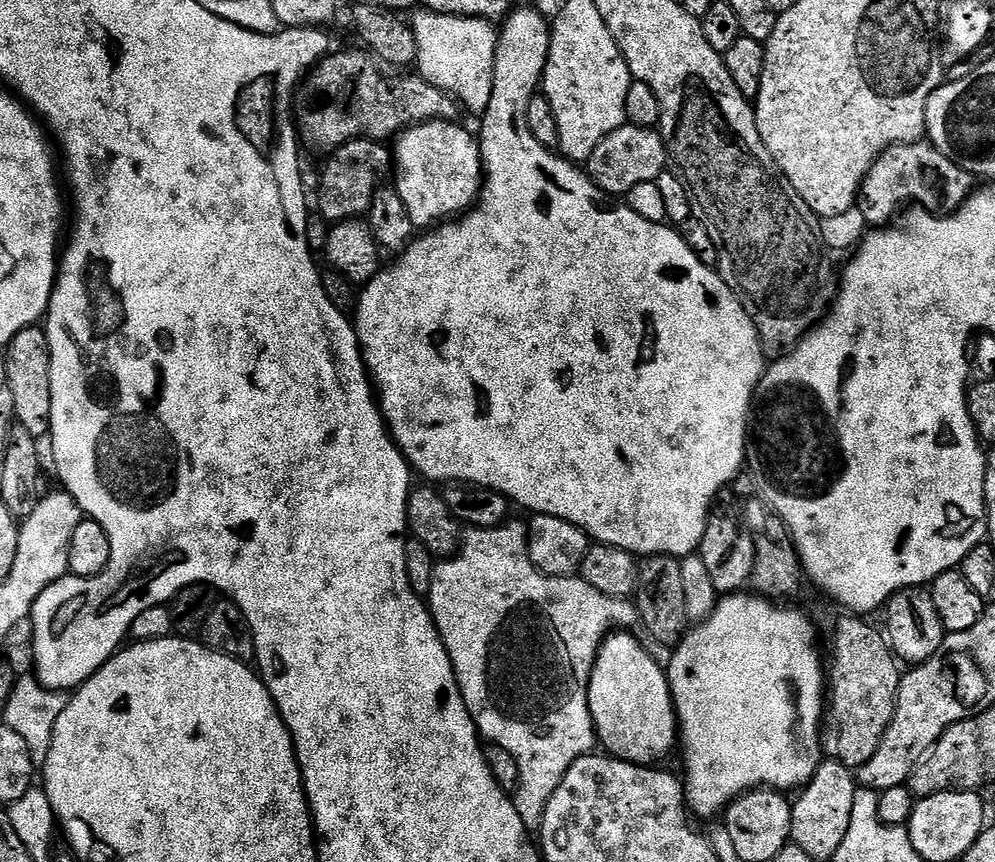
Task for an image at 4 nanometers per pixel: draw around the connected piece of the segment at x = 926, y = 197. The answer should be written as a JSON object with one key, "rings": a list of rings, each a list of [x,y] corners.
{"rings":[[[931,142],[893,144],[891,148],[885,148],[864,177],[858,209],[868,226],[884,226],[905,206],[915,204],[933,214],[951,214],[964,205],[973,191],[974,177],[950,162],[950,158],[943,156]]]}

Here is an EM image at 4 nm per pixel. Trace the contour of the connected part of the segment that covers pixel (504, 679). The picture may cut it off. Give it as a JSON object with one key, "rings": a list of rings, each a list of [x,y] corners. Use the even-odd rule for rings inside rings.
{"rings":[[[512,518],[507,524],[500,524],[496,528],[468,528],[463,533],[460,547],[455,553],[437,563],[434,570],[434,582],[430,586],[430,594],[426,597],[426,603],[428,611],[432,613],[432,620],[436,623],[438,634],[446,646],[446,654],[450,654],[450,662],[460,687],[460,693],[466,702],[466,710],[470,710],[474,718],[477,733],[487,743],[502,746],[502,750],[510,750],[510,754],[514,754],[520,775],[520,787],[514,793],[514,803],[522,822],[530,830],[539,829],[540,819],[546,810],[546,802],[550,802],[550,794],[558,790],[566,770],[570,770],[575,760],[589,755],[597,747],[596,727],[588,705],[590,674],[605,636],[613,630],[632,630],[637,627],[638,613],[633,601],[610,598],[602,594],[602,590],[594,590],[594,586],[590,586],[585,580],[576,576],[547,576],[539,572],[528,553],[528,524],[524,522],[519,524],[516,518]]]}

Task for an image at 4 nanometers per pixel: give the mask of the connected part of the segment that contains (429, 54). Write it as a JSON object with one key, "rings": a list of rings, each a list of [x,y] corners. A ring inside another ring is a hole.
{"rings":[[[416,10],[411,13],[410,23],[416,43],[415,71],[435,88],[449,92],[467,111],[469,108],[476,114],[482,114],[486,106],[490,106],[494,82],[498,32],[493,21],[481,20],[479,16],[445,16],[438,12]]]}

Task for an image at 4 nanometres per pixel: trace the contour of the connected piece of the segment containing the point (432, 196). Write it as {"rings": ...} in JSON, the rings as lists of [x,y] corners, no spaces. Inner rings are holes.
{"rings":[[[429,120],[400,133],[394,144],[394,186],[417,229],[428,230],[475,205],[484,179],[480,141],[451,120]]]}

